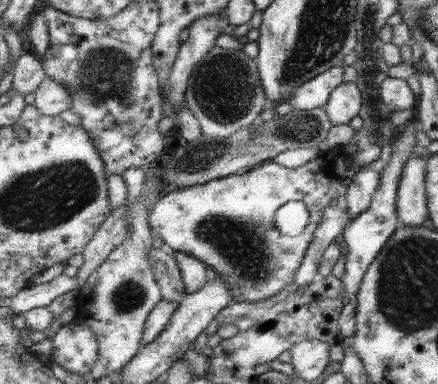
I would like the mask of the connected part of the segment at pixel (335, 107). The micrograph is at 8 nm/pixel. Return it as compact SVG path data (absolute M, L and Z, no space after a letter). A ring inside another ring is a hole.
M343 82L335 88L324 108L334 125L356 126L363 106L364 98L357 83Z

